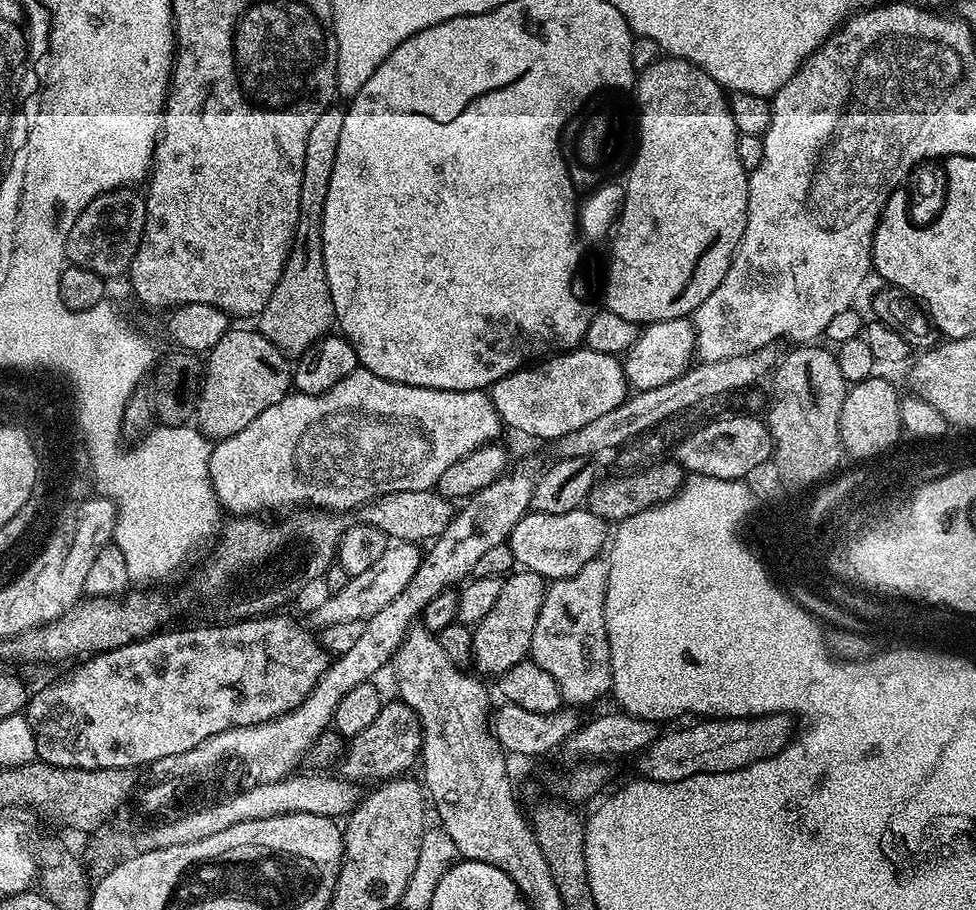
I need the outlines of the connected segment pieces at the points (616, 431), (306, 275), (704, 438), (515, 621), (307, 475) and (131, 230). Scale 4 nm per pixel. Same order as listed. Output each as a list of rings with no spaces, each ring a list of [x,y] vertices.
[[[771,347],[760,348],[744,356],[726,358],[722,362],[697,363],[678,378],[674,378],[674,382],[666,382],[666,386],[654,386],[650,390],[635,391],[614,410],[564,435],[563,438],[555,441],[554,446],[558,448],[560,452],[558,454],[565,459],[570,457],[587,459],[592,458],[594,454],[612,450],[640,434],[642,436],[648,431],[657,429],[657,425],[663,420],[678,412],[684,412],[687,408],[710,399],[711,396],[720,396],[723,392],[736,392],[739,388],[748,388],[759,376],[767,377],[773,371],[778,359],[777,353],[774,354],[772,351]]]
[[[325,108],[314,121],[306,137],[306,162],[302,166],[302,194],[298,198],[298,226],[294,230],[292,249],[278,286],[270,294],[258,317],[258,331],[289,358],[299,358],[317,340],[333,331],[336,311],[330,296],[330,286],[324,265],[322,222],[330,174],[334,174],[334,158],[338,154],[338,138],[342,135],[344,108]]]
[[[724,416],[693,430],[676,444],[674,459],[685,473],[723,480],[744,480],[773,455],[768,425],[756,416]]]
[[[516,570],[503,577],[504,585],[490,614],[472,628],[472,660],[481,677],[499,678],[510,666],[524,660],[532,650],[532,635],[542,610],[546,580],[538,573]]]
[[[357,370],[349,374],[348,377],[342,378],[336,385],[326,393],[320,396],[307,396],[306,393],[296,392],[289,394],[286,398],[282,398],[282,402],[278,402],[274,406],[270,406],[266,410],[262,410],[262,414],[258,414],[258,418],[254,418],[254,422],[250,422],[250,426],[246,426],[246,430],[238,430],[238,434],[234,434],[230,438],[219,441],[213,447],[212,457],[208,463],[208,476],[212,479],[212,489],[216,491],[216,499],[219,500],[221,509],[232,511],[232,514],[256,514],[259,513],[259,508],[276,508],[279,504],[300,504],[296,506],[311,505],[316,510],[327,510],[333,514],[344,514],[353,508],[359,509],[361,506],[368,503],[369,500],[375,500],[377,496],[385,492],[405,492],[406,490],[432,490],[435,489],[437,482],[440,480],[440,475],[443,474],[450,466],[454,466],[454,462],[458,462],[458,458],[466,458],[466,454],[470,454],[474,450],[478,450],[484,444],[490,444],[501,439],[500,428],[502,429],[502,421],[498,413],[492,405],[492,397],[487,391],[481,390],[478,392],[451,392],[450,390],[434,390],[433,388],[423,388],[422,386],[410,386],[409,384],[399,384],[398,382],[390,382],[386,378],[378,378],[372,372]]]
[[[116,186],[110,192],[99,193],[81,208],[68,235],[66,260],[69,265],[94,270],[94,274],[105,278],[123,277],[127,273],[146,226],[145,197],[141,193],[139,196],[136,190],[132,186]]]

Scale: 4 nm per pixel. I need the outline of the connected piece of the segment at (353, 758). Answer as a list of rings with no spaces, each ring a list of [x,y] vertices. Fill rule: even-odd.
[[[399,700],[390,703],[387,701],[381,705],[378,717],[374,718],[362,733],[349,739],[338,770],[345,779],[352,782],[391,779],[405,773],[402,771],[417,761],[422,744],[422,729],[416,712]]]

